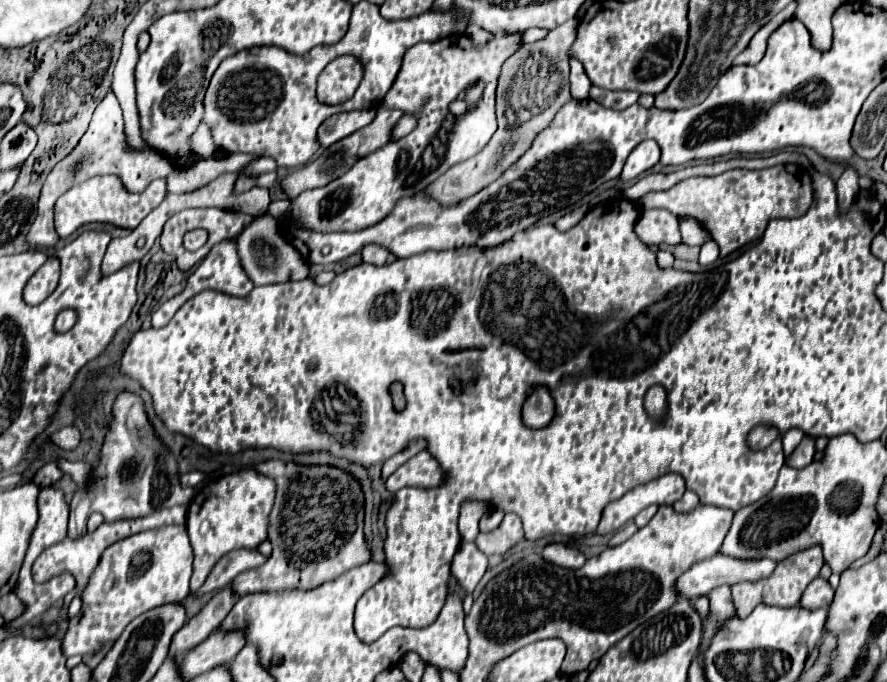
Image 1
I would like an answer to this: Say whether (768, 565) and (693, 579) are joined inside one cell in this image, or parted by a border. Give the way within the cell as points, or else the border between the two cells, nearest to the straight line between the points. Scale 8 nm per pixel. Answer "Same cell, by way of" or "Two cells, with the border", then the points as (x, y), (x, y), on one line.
Same cell, by way of (699, 575)

